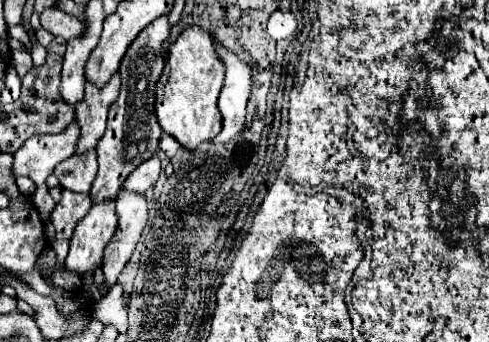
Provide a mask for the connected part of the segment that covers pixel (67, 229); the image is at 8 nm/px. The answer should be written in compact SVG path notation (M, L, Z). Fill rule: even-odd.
M63 189L61 201L55 205L55 211L51 211L51 223L57 231L57 237L51 243L51 247L57 251L57 269L63 269L71 235L77 223L83 219L83 215L87 215L89 209L91 209L89 195L79 195L75 191Z

